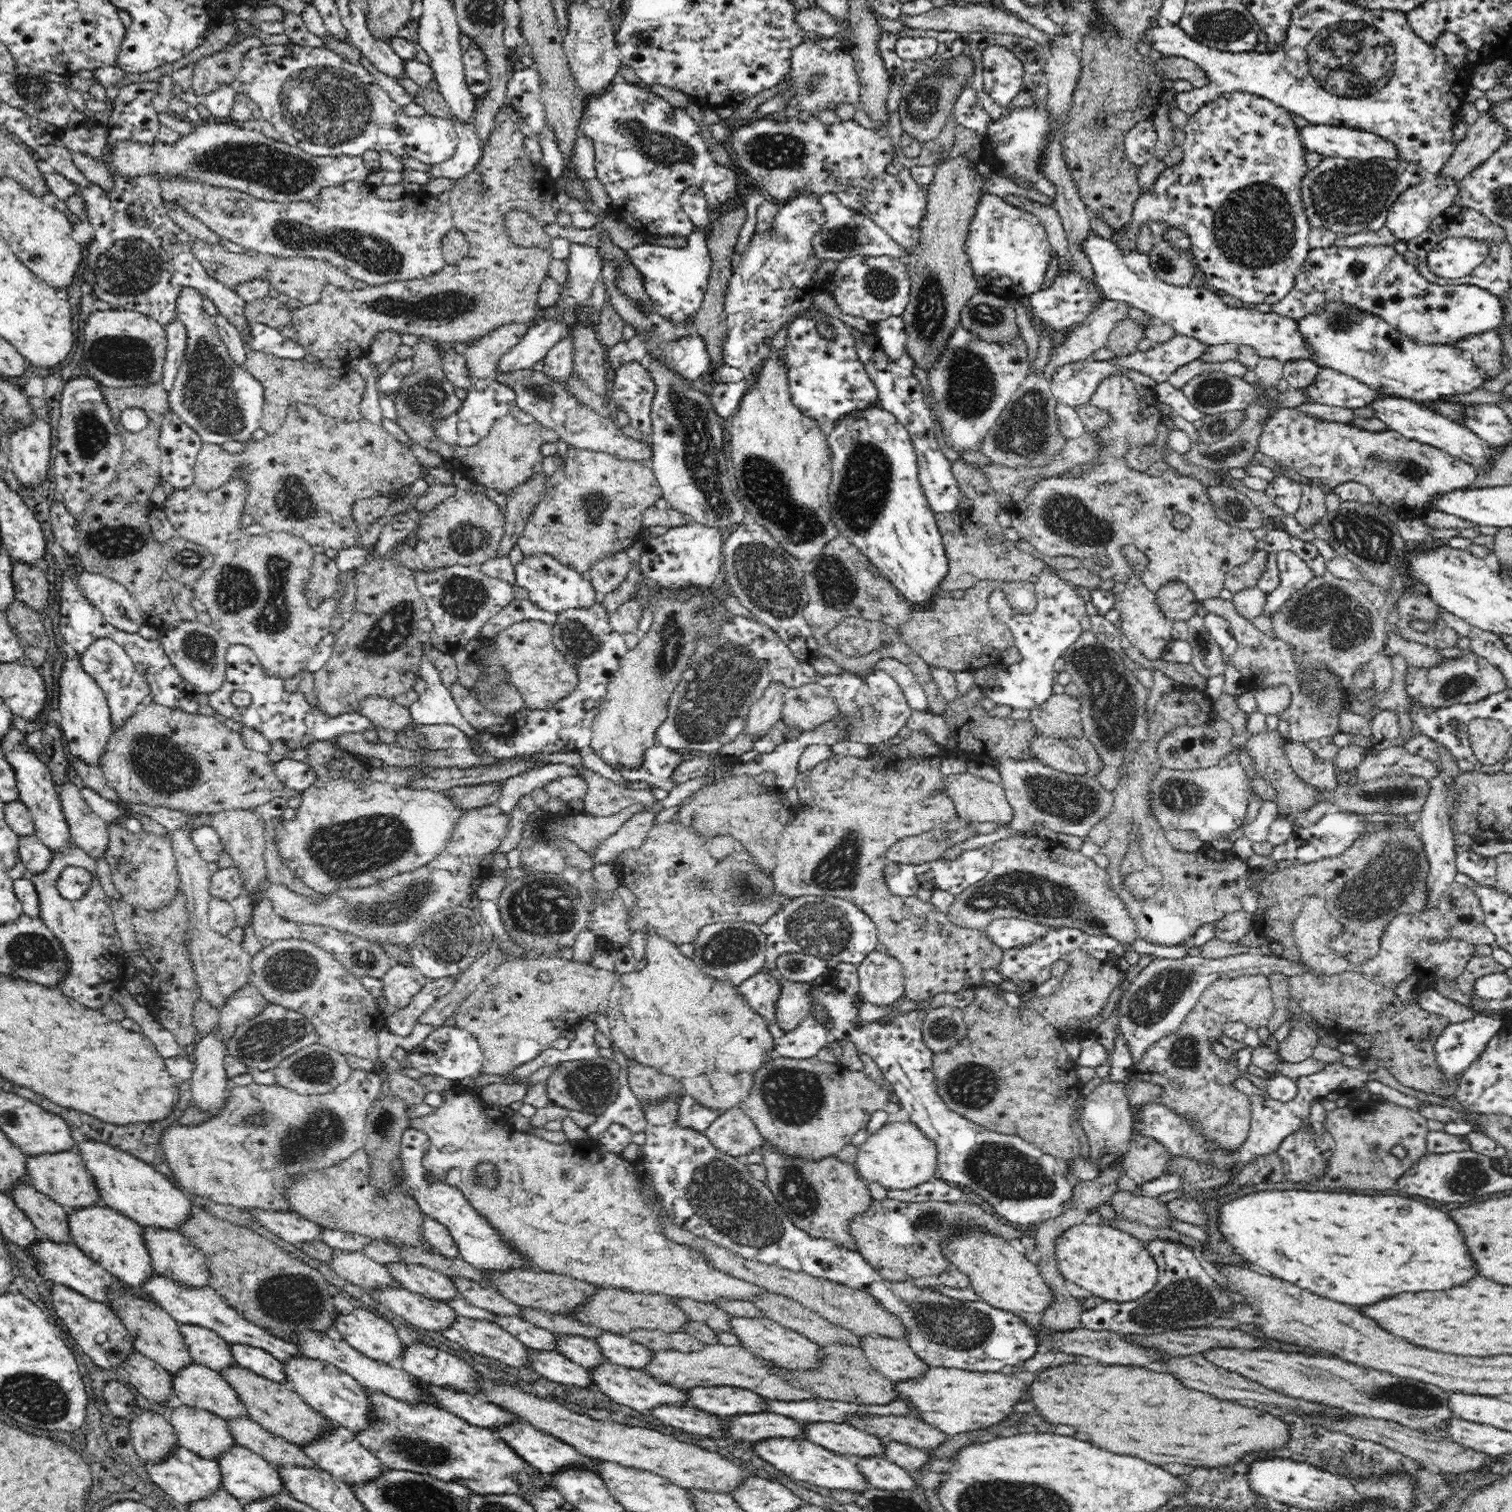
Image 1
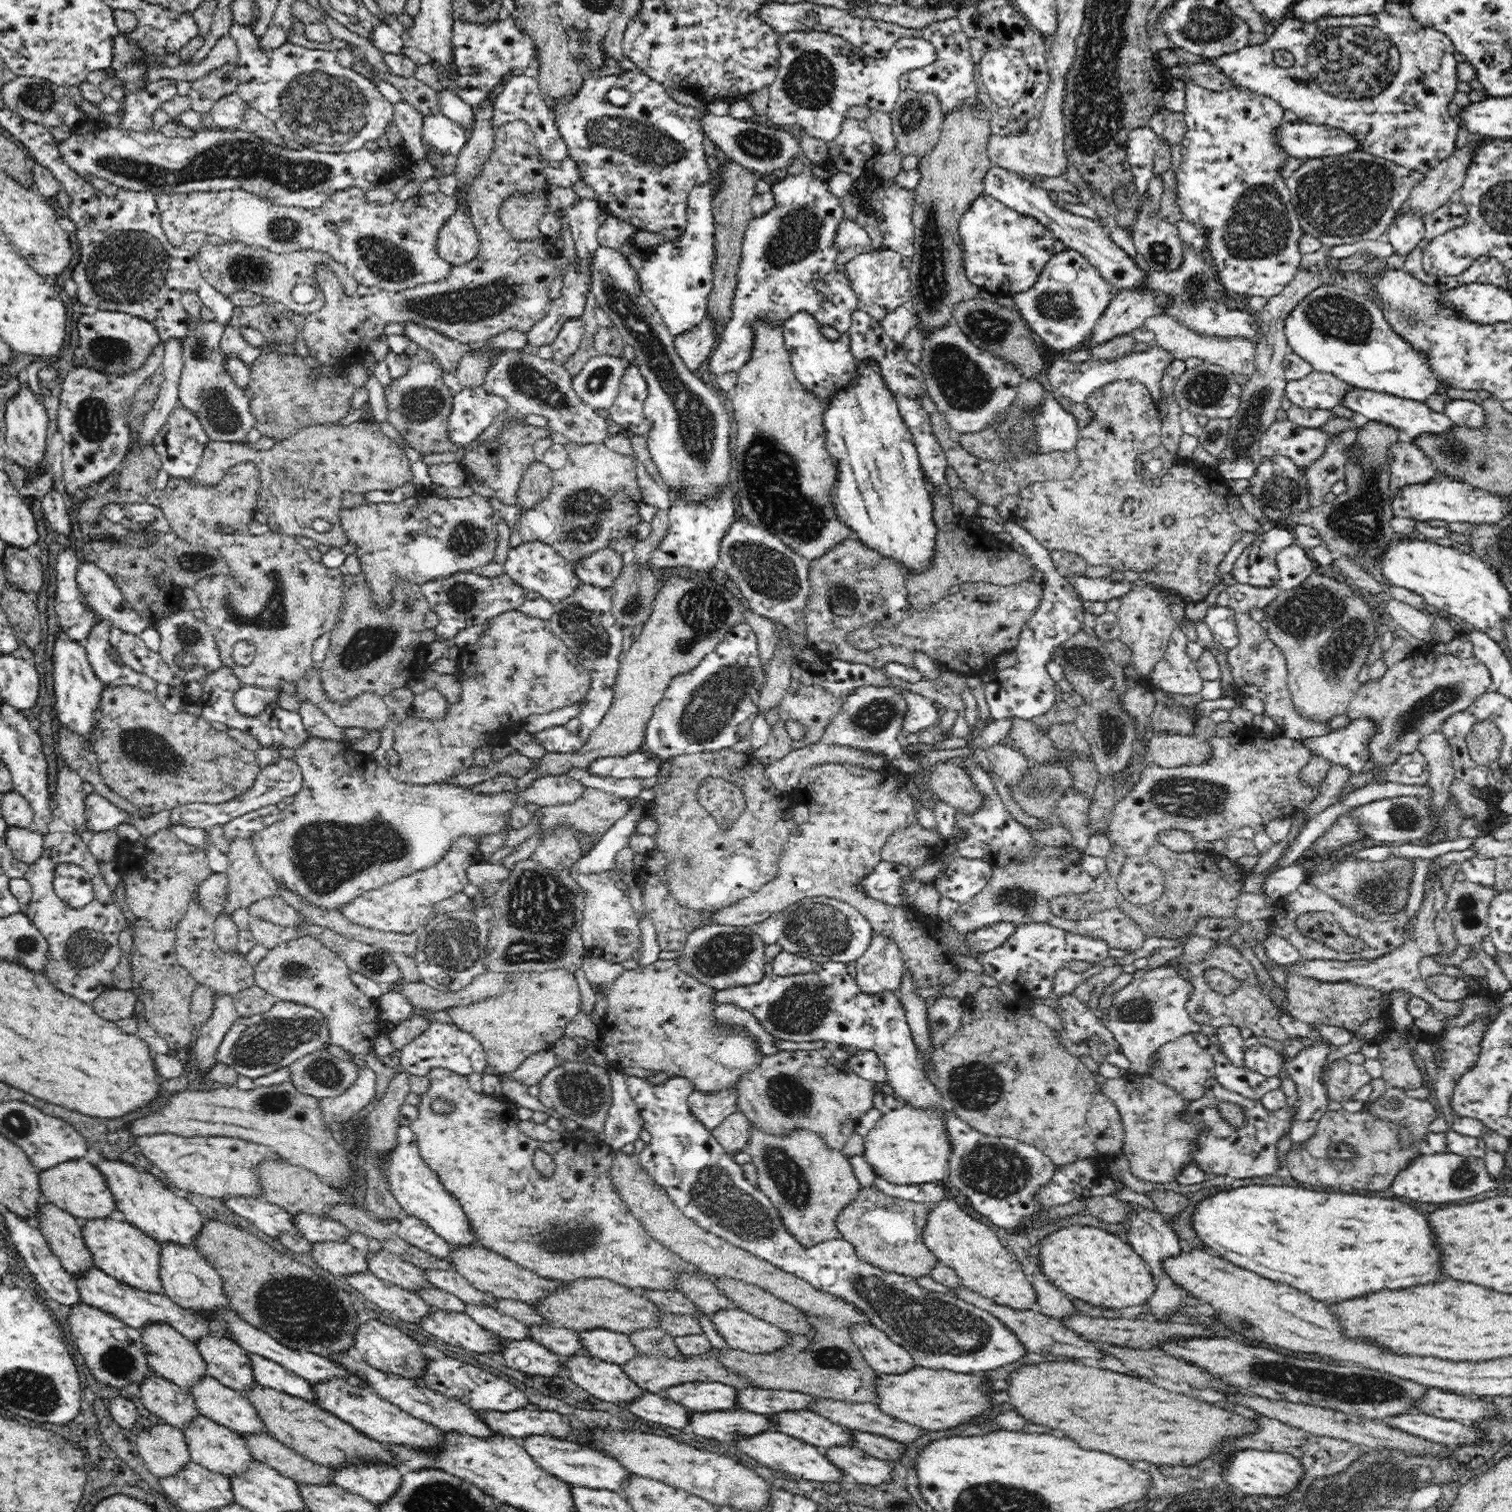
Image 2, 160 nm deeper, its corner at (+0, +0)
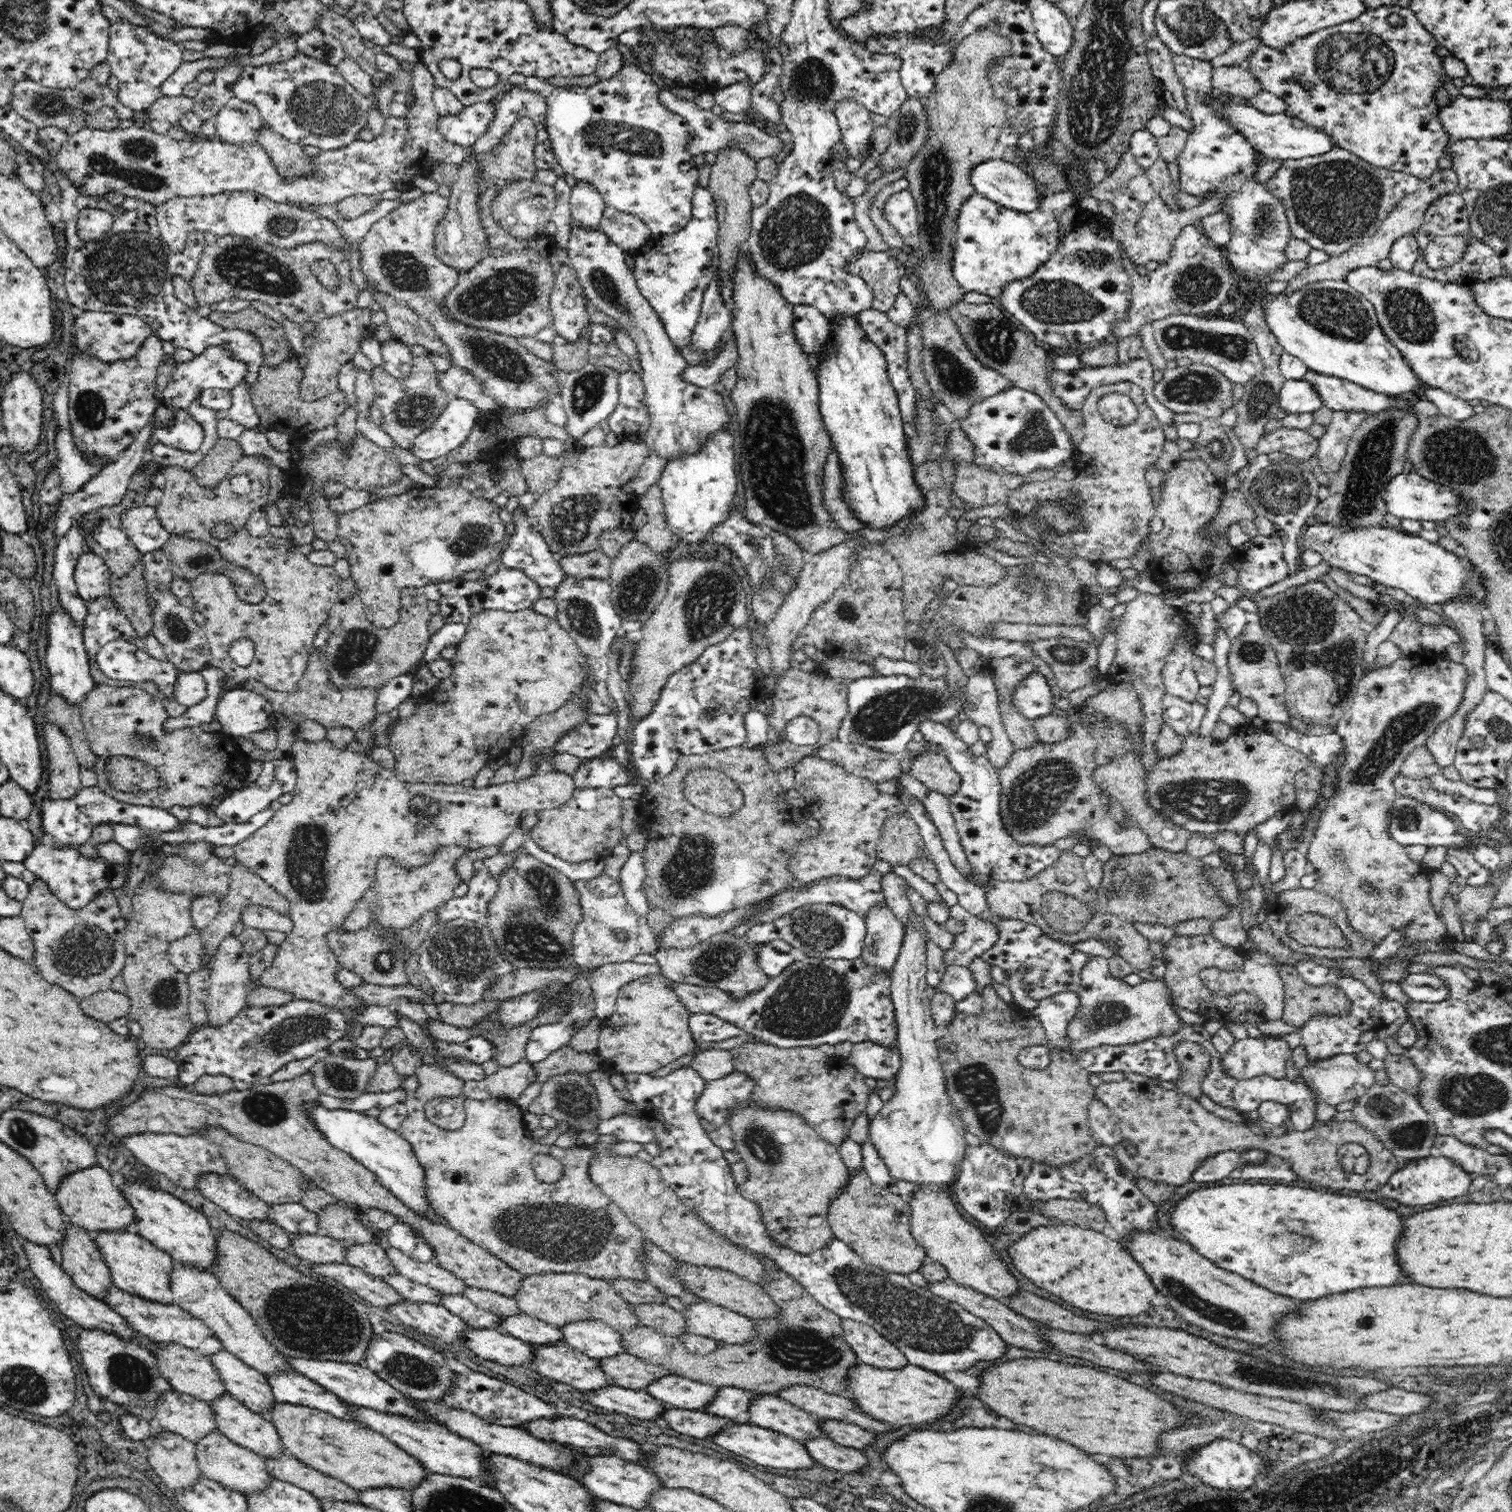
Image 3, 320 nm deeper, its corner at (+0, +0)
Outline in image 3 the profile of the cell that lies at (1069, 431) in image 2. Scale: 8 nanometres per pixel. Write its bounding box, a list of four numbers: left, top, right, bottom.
[958,388,1077,475]

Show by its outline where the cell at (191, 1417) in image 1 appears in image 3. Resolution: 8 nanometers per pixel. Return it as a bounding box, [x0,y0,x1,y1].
[194,1428,270,1493]

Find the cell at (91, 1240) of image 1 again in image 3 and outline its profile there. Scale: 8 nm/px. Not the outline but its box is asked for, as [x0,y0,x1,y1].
[94,1230,174,1303]

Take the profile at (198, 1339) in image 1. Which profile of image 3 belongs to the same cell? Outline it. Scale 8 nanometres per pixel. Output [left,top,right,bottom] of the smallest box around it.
[208,1348,274,1414]

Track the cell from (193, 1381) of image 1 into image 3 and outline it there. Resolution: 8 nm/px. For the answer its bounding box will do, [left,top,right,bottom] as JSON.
[209,1392,281,1456]

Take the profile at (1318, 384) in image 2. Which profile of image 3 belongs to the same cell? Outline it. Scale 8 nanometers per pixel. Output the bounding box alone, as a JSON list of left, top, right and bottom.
[1280,380,1324,412]

